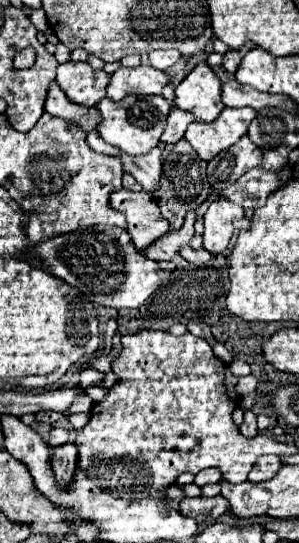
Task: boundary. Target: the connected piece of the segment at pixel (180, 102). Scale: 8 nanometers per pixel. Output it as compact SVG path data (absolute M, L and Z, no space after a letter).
M197 64L175 88L175 108L191 112L199 122L213 122L225 108L221 102L221 82L205 64Z

